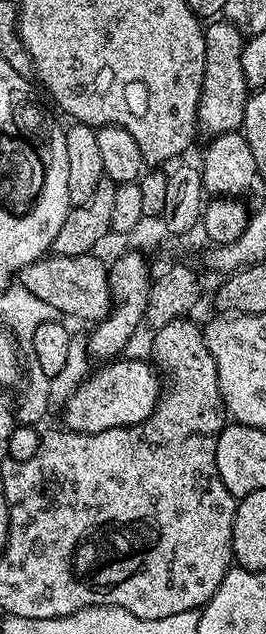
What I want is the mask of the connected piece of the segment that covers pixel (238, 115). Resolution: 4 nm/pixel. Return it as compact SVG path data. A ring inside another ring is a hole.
M225 18L211 19L205 25L204 31L206 33L204 86L200 90L196 128L199 133L207 132L207 137L213 138L239 131L246 118L248 89L244 82L244 70L240 67L244 32Z

